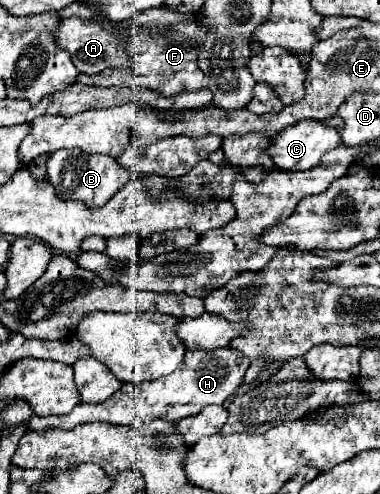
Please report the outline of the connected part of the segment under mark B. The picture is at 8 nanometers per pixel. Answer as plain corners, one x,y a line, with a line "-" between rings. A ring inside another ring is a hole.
60,149
60,151
50,153
46,167
48,167
48,177
50,177
48,181
52,183
60,199
84,201
88,209
104,207
114,197
114,193
130,179
130,171
118,165
116,159
108,155
88,155
80,149

